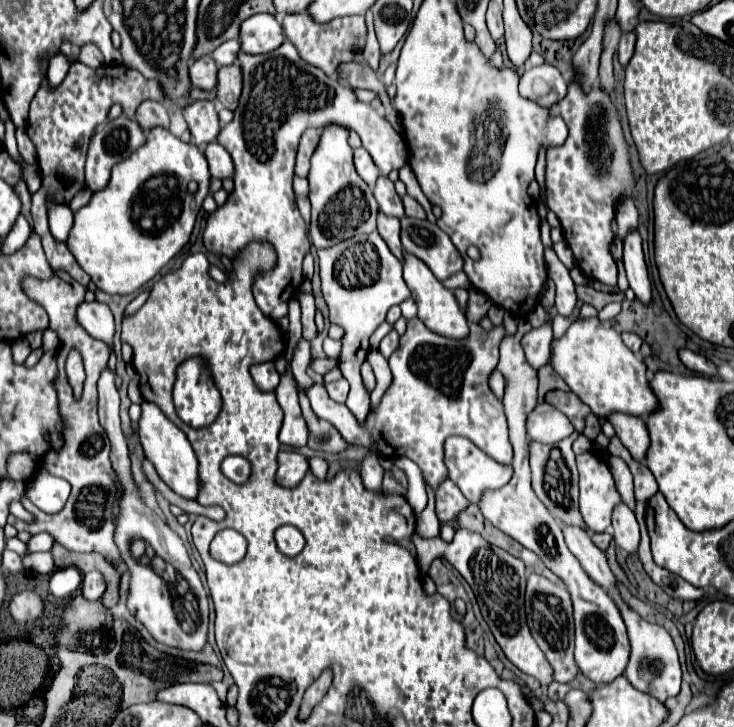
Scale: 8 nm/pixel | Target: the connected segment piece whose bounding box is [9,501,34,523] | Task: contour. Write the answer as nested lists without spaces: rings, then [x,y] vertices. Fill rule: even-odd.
[[[12,502],[9,506],[9,512],[18,519],[25,520],[28,523],[34,521],[34,517],[32,516],[32,514],[30,514],[27,510],[24,509],[21,502]]]

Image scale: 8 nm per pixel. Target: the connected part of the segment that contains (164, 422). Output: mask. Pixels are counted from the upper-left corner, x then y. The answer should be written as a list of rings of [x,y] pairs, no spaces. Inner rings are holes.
[[[142,402],[142,418],[138,422],[138,438],[140,444],[144,448],[146,458],[156,466],[160,478],[180,496],[184,498],[192,498],[196,500],[198,496],[198,488],[200,488],[200,480],[198,480],[198,458],[196,452],[192,450],[186,434],[176,428],[166,416],[164,412],[152,404],[152,402]]]

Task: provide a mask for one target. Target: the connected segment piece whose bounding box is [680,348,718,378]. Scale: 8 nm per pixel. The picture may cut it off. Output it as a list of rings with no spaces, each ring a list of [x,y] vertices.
[[[686,348],[680,350],[680,360],[682,360],[682,364],[686,368],[690,368],[692,372],[698,372],[702,376],[710,376],[712,378],[712,376],[718,374],[714,362],[710,362],[708,358],[704,358],[704,356],[700,356],[700,354],[692,352],[692,350],[686,350]]]

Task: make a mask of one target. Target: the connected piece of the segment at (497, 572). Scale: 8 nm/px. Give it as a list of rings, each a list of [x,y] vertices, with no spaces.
[[[458,528],[452,542],[444,542],[440,536],[431,539],[419,537],[416,533],[412,535],[412,541],[416,548],[416,557],[420,560],[420,566],[428,566],[434,558],[446,558],[470,584],[474,590],[482,616],[488,622],[496,642],[504,650],[506,658],[518,666],[524,674],[534,676],[542,684],[554,682],[554,670],[546,662],[544,652],[536,646],[528,624],[526,624],[526,612],[524,612],[524,590],[526,590],[526,572],[524,562],[512,554],[508,554],[502,548],[496,548],[488,544],[478,532]]]

